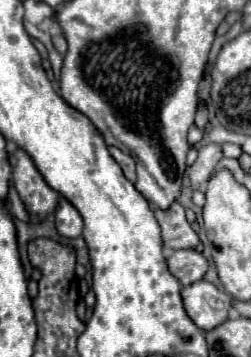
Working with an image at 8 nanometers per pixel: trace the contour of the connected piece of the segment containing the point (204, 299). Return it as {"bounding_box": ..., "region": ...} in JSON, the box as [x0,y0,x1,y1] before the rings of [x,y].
{"bounding_box":[180,281,232,331],"region":[[[196,281],[180,291],[188,317],[198,329],[210,331],[228,319],[232,297],[208,281]]]}

